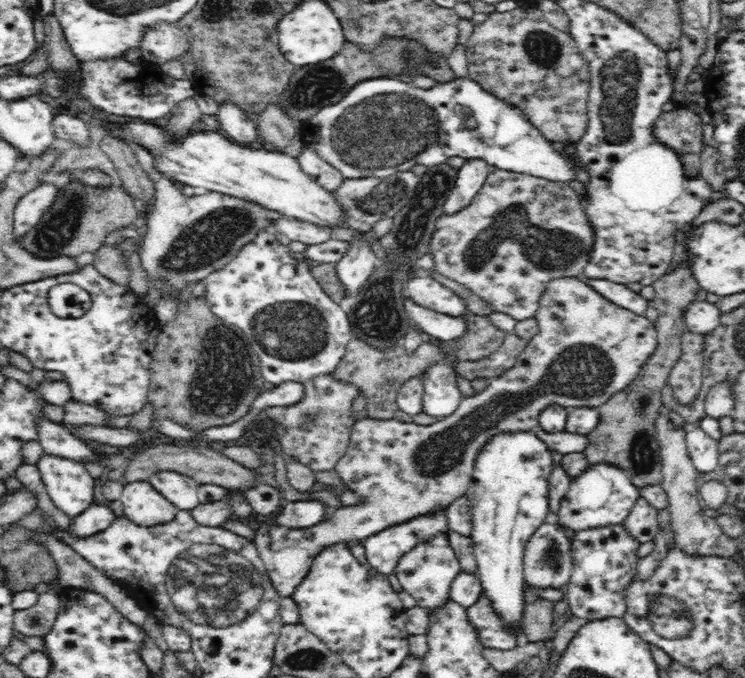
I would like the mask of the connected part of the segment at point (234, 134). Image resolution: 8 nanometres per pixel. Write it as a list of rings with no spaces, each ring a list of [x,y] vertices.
[[[238,105],[219,106],[216,115],[222,129],[226,131],[226,135],[228,134],[232,142],[250,144],[250,142],[254,142],[256,138],[259,138],[256,124],[248,120],[246,112]]]

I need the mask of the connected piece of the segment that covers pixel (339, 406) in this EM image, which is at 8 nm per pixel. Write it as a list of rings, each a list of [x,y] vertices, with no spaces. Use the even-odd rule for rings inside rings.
[[[333,374],[315,376],[303,382],[303,397],[296,404],[266,408],[266,416],[272,420],[272,426],[274,426],[275,435],[272,438],[281,447],[281,452],[286,458],[295,459],[313,471],[331,470],[348,448],[351,428],[356,421],[352,412],[352,402],[362,395],[362,391],[356,385],[348,381],[338,381]]]

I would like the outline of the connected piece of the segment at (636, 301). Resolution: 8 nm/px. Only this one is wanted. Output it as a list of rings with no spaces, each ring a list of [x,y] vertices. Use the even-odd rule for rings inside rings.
[[[580,275],[590,287],[596,289],[604,298],[610,302],[634,312],[634,314],[644,315],[650,301],[643,298],[639,293],[632,291],[625,284],[618,284],[610,280],[592,280],[587,276]]]

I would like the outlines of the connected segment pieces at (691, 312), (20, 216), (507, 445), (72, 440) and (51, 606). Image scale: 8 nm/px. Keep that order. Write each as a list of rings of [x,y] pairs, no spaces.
[[[692,301],[683,312],[683,323],[686,332],[704,336],[721,324],[721,316],[716,305],[707,301]]]
[[[42,183],[39,188],[32,190],[29,194],[22,197],[15,206],[13,212],[13,238],[16,241],[20,240],[33,226],[39,223],[41,216],[54,205],[56,196],[60,194],[60,189],[53,186],[53,184]]]
[[[512,431],[496,433],[488,439],[475,458],[472,478],[473,482],[465,492],[470,501],[472,511],[471,540],[476,558],[478,576],[482,584],[483,594],[492,603],[492,609],[498,617],[504,619],[505,628],[519,628],[523,613],[527,606],[525,602],[526,588],[523,578],[523,555],[529,539],[536,533],[538,527],[550,520],[548,510],[548,477],[552,472],[554,462],[551,451],[544,441],[534,431]]]
[[[42,416],[36,420],[38,442],[43,451],[52,456],[68,458],[70,460],[96,462],[96,454],[82,439],[72,434],[64,424],[58,424]]]
[[[49,590],[38,596],[38,602],[32,608],[15,610],[13,628],[24,636],[43,637],[54,624],[60,612],[58,591]]]

